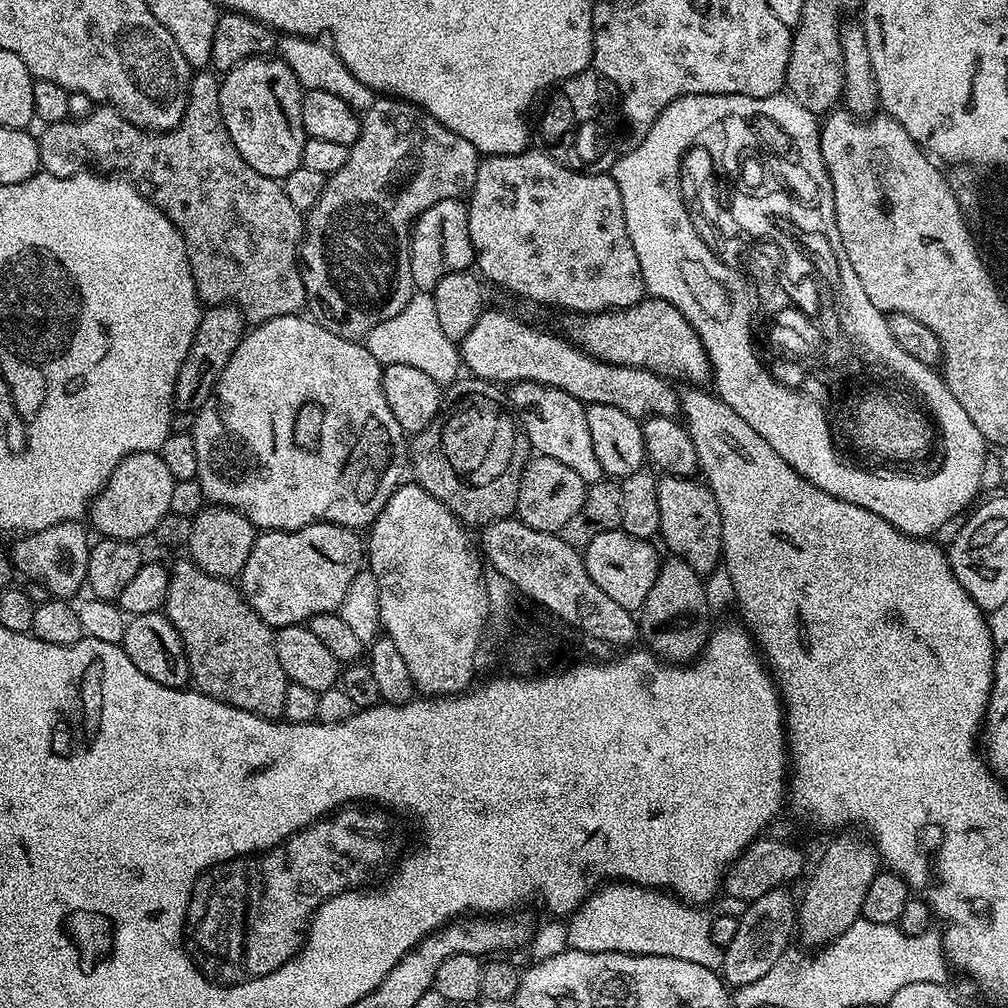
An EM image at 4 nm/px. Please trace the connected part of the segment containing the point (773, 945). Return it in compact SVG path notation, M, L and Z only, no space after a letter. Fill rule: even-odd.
M787 887L775 888L770 894L762 894L762 898L751 901L744 913L738 916L738 934L722 951L724 953L724 966L722 969L722 979L725 984L736 990L748 990L759 984L760 980L768 978L770 970L782 958L784 952L789 951L788 931L795 929L798 924L798 904L788 893Z

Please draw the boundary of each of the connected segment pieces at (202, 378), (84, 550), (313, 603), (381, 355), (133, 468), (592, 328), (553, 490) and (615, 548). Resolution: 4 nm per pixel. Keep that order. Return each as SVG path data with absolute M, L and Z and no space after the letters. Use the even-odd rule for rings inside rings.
M221 304L218 312L220 316L215 316L215 311L208 310L200 317L200 325L194 334L194 342L190 354L186 358L186 362L182 366L182 370L178 370L178 378L176 379L176 395L174 397L174 404L180 410L199 410L207 400L212 397L212 391L216 388L218 378L222 374L222 370L226 370L226 364L230 362L230 356L234 354L234 350L238 350L241 338L244 337L246 331L246 321L244 313L236 307L235 304Z
M75 520L58 522L54 526L46 526L46 530L29 532L21 535L10 547L12 567L17 573L24 575L25 581L42 582L46 590L50 590L53 598L71 601L85 587L88 578L88 559L90 558L89 529Z
M311 524L302 526L293 532L259 533L258 539L246 558L246 566L239 574L238 587L261 618L267 621L273 630L279 630L291 624L304 624L316 614L326 614L339 610L350 582L360 573L366 564L366 544L359 531L343 528L337 524Z
M415 293L406 308L368 332L365 347L381 366L408 365L424 370L441 386L453 383L461 371L462 362L457 343L442 331L431 293Z
M136 452L128 455L115 468L108 487L92 501L88 511L88 519L93 524L91 527L96 528L105 539L136 542L146 535L149 537L162 518L171 513L170 501L175 485L176 480L159 453Z
M645 298L629 308L610 312L572 314L564 328L567 339L582 352L606 364L645 368L665 378L677 376L688 386L704 386L712 379L710 358L690 322L670 302Z
M539 454L531 458L533 460L523 465L520 474L515 515L534 530L558 534L566 526L566 522L570 522L570 518L574 518L582 510L589 485L563 462Z
M620 528L606 534L598 534L594 542L582 549L586 574L594 578L598 590L603 590L618 606L629 610L640 610L646 602L646 596L658 578L662 556L656 553L655 543L639 540L626 534Z

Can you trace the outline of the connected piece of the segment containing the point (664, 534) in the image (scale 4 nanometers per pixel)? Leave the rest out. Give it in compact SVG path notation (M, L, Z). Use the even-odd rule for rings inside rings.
M664 476L656 485L656 493L658 494L658 518L660 519L659 539L664 539L665 546L672 551L669 553L671 553L675 559L681 560L690 566L691 570L694 570L701 578L707 578L711 572L716 571L722 564L722 553L720 551L720 547L722 546L722 524L720 522L720 515L718 514L718 502L714 498L714 494L708 488L707 483L690 476Z

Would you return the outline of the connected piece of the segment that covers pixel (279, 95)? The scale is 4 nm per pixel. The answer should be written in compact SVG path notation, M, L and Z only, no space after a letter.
M255 56L223 73L220 109L224 125L238 154L242 154L258 174L283 181L301 167L306 139L302 120L305 91L298 78L294 78L294 70L279 58Z

